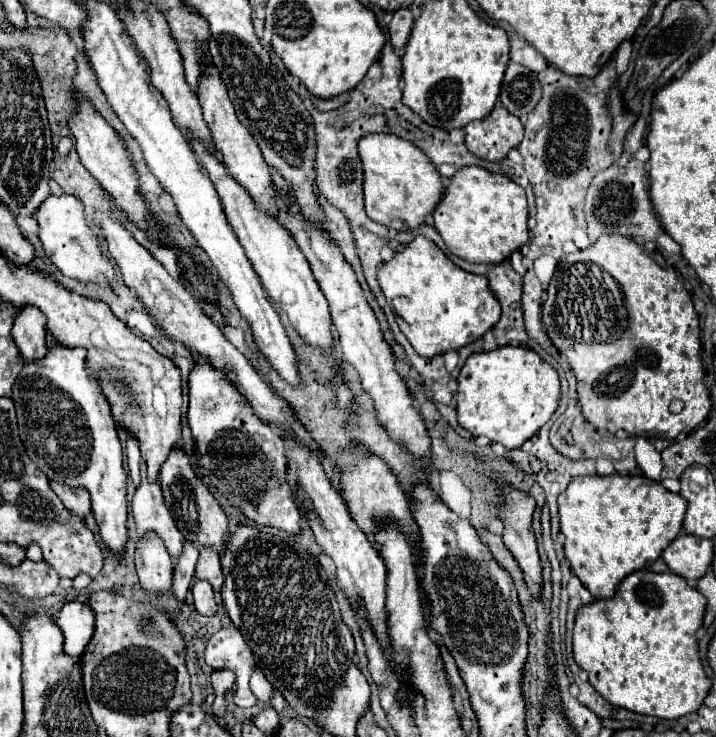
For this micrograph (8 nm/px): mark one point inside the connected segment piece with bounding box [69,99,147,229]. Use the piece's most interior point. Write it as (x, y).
(102, 152)

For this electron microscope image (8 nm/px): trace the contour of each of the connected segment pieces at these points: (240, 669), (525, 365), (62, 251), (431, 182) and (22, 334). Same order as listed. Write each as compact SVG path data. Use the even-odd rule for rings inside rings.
M221 629L217 631L205 649L205 663L211 669L229 669L237 677L237 693L233 697L235 705L239 707L253 707L257 697L249 687L249 679L255 669L255 659L239 633L239 629Z
M497 347L489 353L469 355L457 377L457 419L463 429L473 435L483 435L489 441L499 441L507 449L521 447L531 439L555 413L559 403L559 377L557 371L543 361L535 351L525 347Z
M49 195L37 209L37 223L39 223L39 239L45 247L47 257L51 263L65 275L73 277L79 283L111 283L117 279L115 267L109 257L103 253L101 241L95 231L85 221L85 207L73 195Z
M367 133L367 137L361 137L357 147L359 147L361 163L363 163L363 191L365 191L367 215L373 221L387 225L395 231L407 231L411 227L425 223L425 217L431 215L431 211L435 209L433 205L437 205L443 195L443 179L437 173L435 165L427 159L427 155L411 141L401 139L393 133Z
M27 307L17 313L11 335L19 347L25 363L39 361L41 357L45 357L45 353L49 349L47 341L45 341L45 335L47 335L45 323L47 323L45 315L35 307Z

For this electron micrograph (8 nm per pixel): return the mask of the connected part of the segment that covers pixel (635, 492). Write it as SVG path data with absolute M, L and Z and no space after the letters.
M593 475L575 477L569 487L559 495L559 523L565 535L565 557L573 575L591 591L595 599L613 597L623 577L633 571L649 569L649 565L661 555L661 551L679 535L681 521L687 513L687 501L679 493L671 493L659 481L651 481L641 475Z

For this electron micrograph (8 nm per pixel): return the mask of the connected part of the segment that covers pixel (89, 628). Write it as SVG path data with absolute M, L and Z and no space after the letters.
M65 603L61 613L55 617L55 625L63 633L63 653L69 657L81 657L95 629L95 617L89 605Z

